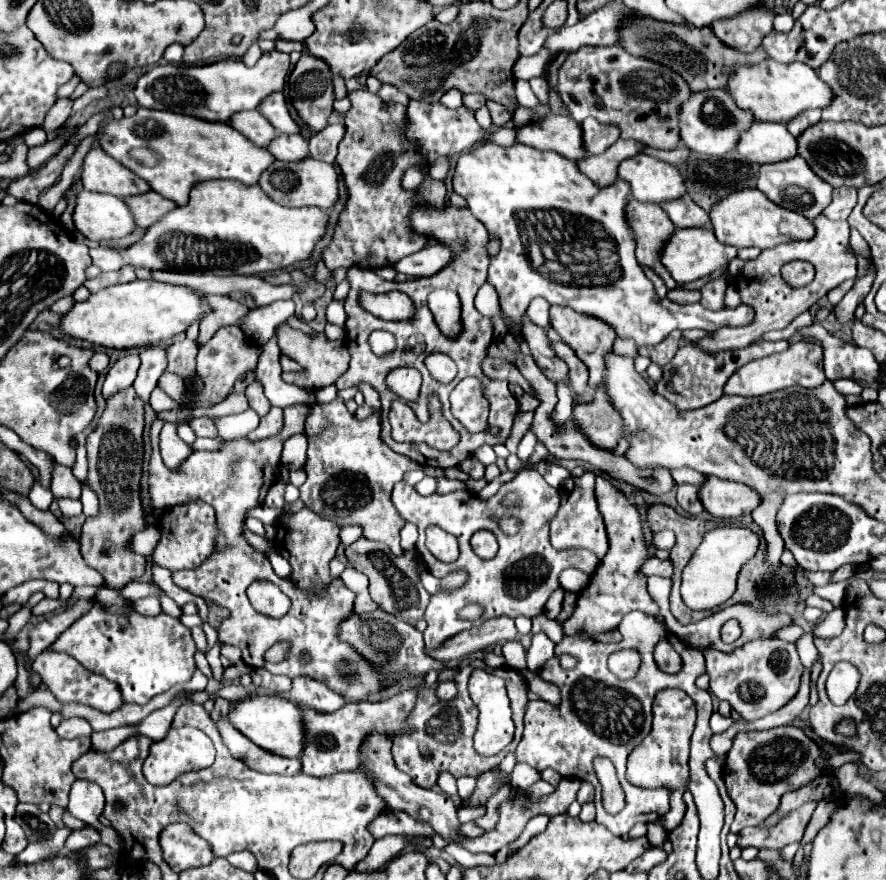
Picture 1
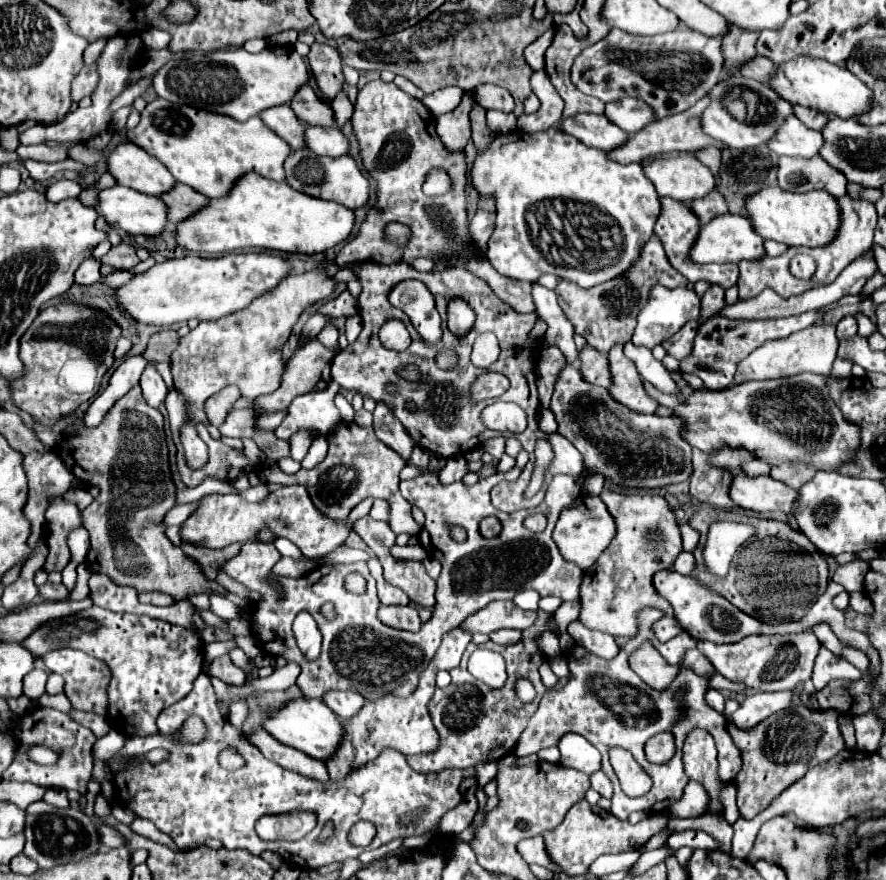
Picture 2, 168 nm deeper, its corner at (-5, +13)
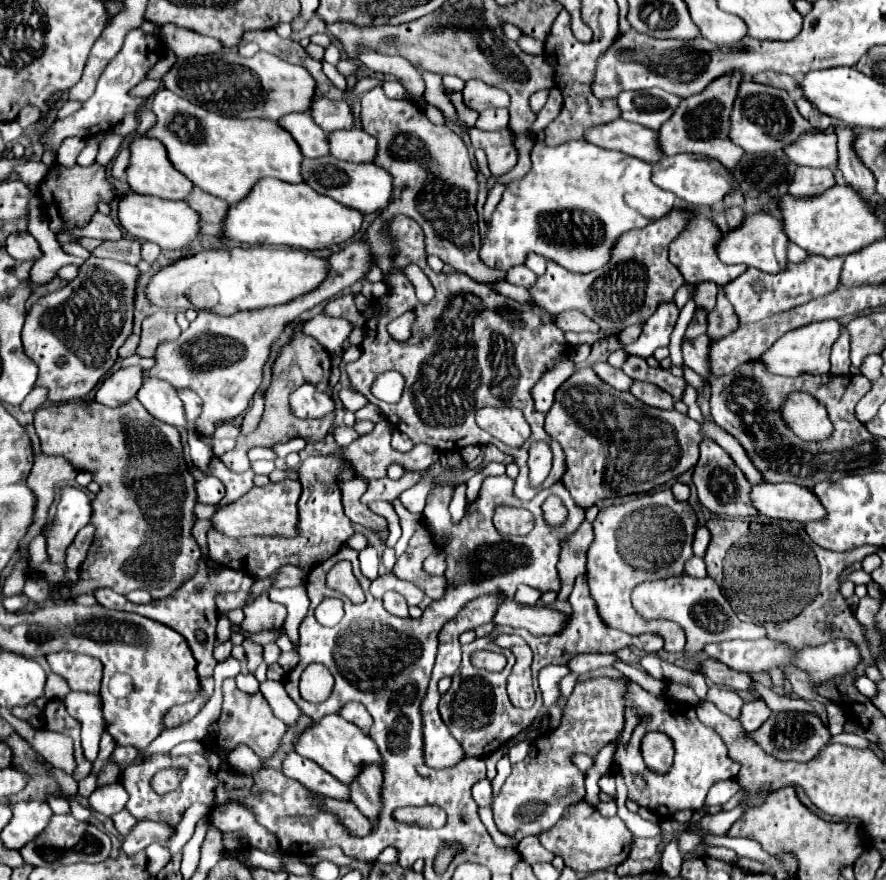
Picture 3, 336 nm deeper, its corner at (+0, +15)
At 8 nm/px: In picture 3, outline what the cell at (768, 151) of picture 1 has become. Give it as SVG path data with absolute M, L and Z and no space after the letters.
M806 133L784 147L786 157L806 167L836 167L836 133Z

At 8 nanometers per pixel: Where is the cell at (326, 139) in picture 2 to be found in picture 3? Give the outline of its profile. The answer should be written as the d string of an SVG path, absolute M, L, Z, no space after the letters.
M362 129L328 133L330 155L352 163L370 163L376 155L376 139Z

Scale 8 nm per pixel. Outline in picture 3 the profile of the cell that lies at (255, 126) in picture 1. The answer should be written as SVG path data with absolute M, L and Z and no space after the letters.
M290 113L278 119L278 125L286 129L298 143L304 157L328 155L326 133L312 121L308 113Z

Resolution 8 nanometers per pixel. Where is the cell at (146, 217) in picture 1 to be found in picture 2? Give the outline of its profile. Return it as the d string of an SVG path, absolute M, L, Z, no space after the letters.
M175 185L173 191L161 195L161 199L169 205L169 221L171 225L179 225L185 219L189 219L191 215L195 215L201 207L205 207L205 203L209 203L209 199L197 191L193 191L189 185Z

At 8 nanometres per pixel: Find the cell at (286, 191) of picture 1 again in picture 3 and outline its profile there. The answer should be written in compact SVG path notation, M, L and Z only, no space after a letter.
M324 155L318 159L302 159L300 173L304 183L308 183L314 191L340 201L346 207L352 207L360 213L372 213L388 205L392 197L392 177L376 167L374 163L348 163L340 161L332 155Z

